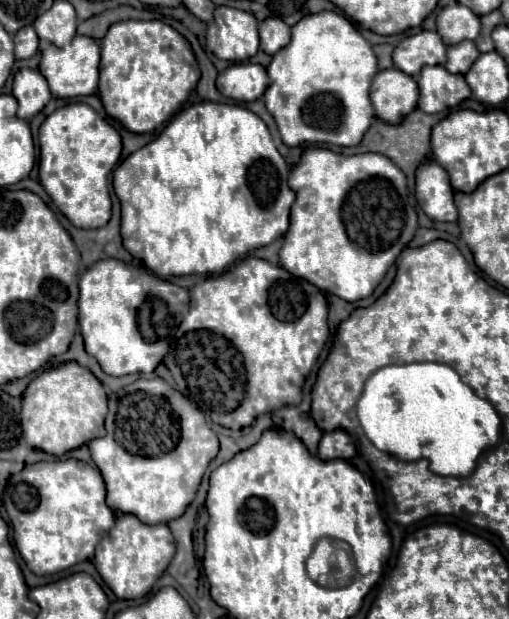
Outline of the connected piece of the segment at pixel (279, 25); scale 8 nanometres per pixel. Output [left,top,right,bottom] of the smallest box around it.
[259,17,289,55]

